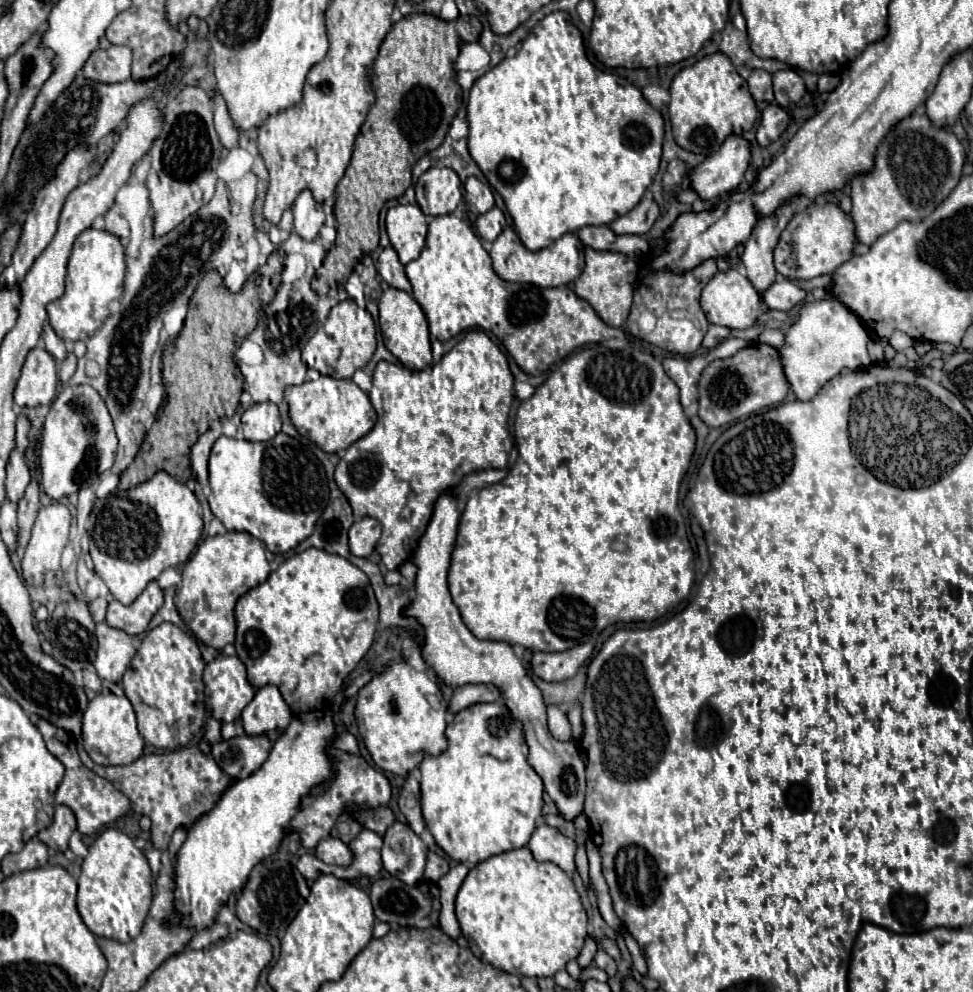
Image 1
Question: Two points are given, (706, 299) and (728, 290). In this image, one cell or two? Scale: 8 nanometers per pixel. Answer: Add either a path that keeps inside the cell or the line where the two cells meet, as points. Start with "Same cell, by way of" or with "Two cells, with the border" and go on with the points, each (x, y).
Same cell, by way of (717, 301)

